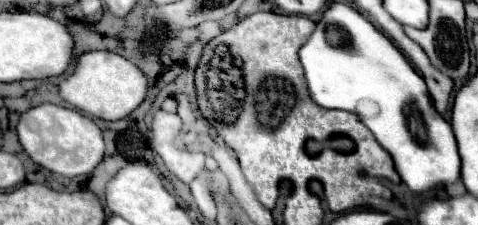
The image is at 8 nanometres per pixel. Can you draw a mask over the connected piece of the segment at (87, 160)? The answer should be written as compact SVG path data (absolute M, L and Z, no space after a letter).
M52 103L32 107L20 115L16 131L24 151L32 157L32 161L64 177L88 175L104 157L104 139L100 127L76 109Z

